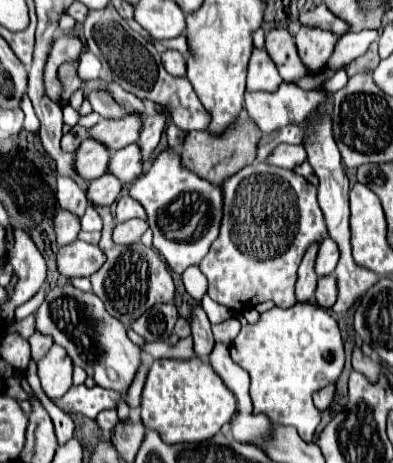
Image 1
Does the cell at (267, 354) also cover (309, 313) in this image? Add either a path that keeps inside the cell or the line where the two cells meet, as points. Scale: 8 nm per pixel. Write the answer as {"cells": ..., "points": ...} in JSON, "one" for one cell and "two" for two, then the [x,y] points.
{"cells":"one","points":[[288,342],[294,335]]}

